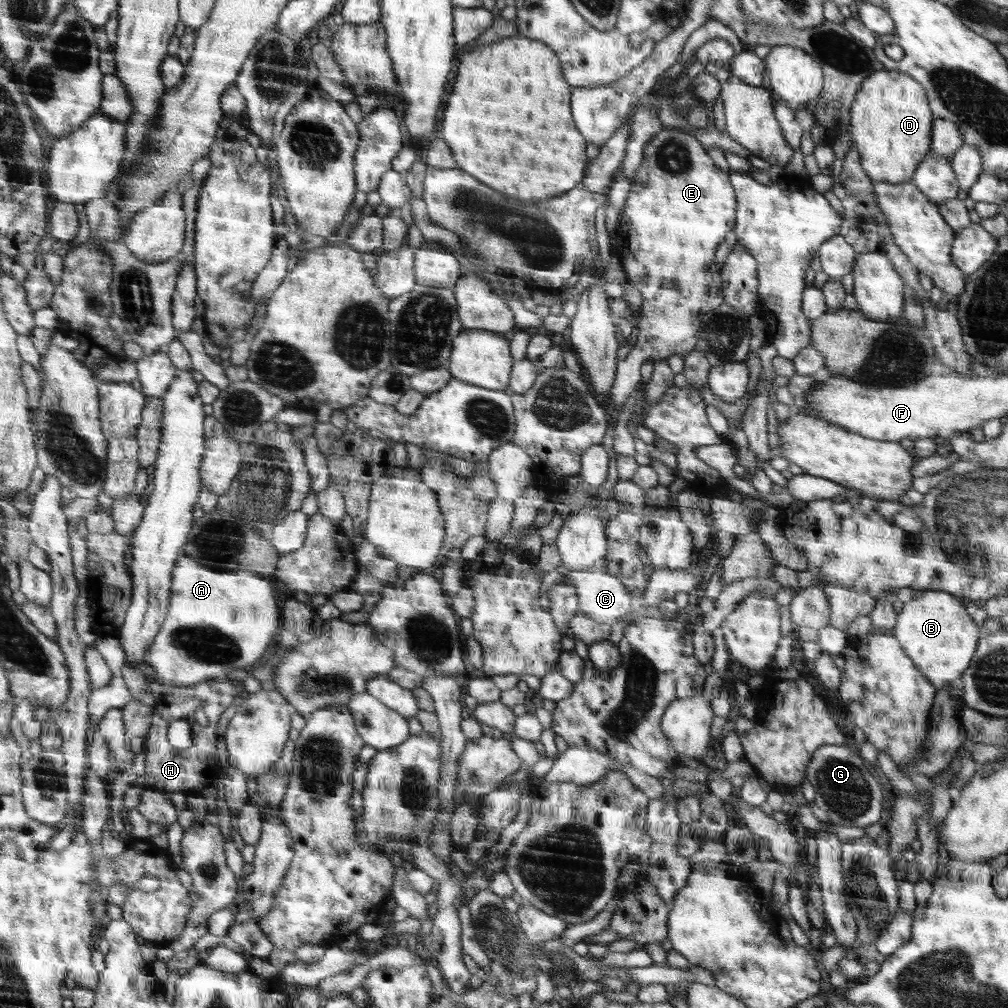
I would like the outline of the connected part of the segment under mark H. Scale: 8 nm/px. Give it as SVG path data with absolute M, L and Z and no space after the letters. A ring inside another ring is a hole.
M204 680L190 686L173 686L161 694L155 704L152 726L145 739L146 774L143 786L160 794L170 794L181 791L184 793L199 793L206 786L215 785L222 778L222 770L216 753L216 732L220 714L235 704L235 697L230 688L224 686L226 682L219 680ZM186 719L194 730L193 743L185 749L176 750L167 735L169 724L173 720Z

